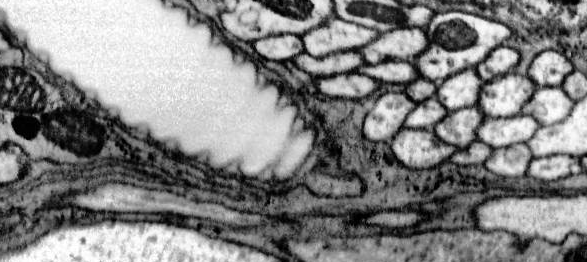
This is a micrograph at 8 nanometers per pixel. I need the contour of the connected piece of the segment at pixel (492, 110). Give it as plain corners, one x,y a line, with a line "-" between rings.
507,72
507,76
481,86
479,110
485,116
515,116
531,98
533,90
535,84
527,76

